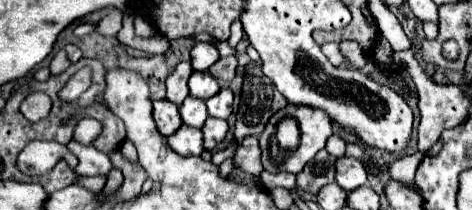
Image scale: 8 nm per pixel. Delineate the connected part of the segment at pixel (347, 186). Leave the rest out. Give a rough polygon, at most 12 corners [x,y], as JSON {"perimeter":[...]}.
{"perimeter":[[360,159],[336,161],[336,183],[354,191],[366,183],[366,167]]}

